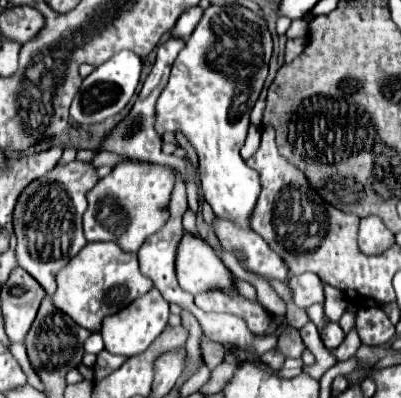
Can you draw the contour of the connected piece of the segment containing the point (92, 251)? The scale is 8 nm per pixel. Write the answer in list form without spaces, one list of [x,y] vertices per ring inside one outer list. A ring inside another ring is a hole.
[[[89,242],[83,252],[79,252],[57,276],[57,292],[51,298],[53,304],[69,314],[79,326],[99,332],[101,322],[109,314],[117,314],[119,310],[127,308],[133,300],[139,296],[147,294],[153,288],[153,282],[145,278],[139,270],[139,260],[137,254],[123,252],[117,244],[113,242]],[[99,298],[101,308],[97,312],[89,310],[89,300]]]

